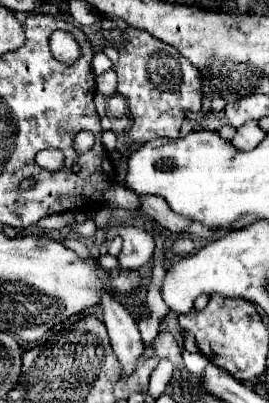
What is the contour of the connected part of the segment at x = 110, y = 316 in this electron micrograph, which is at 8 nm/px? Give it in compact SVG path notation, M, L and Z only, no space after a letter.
M102 295L100 309L104 313L104 325L110 335L112 351L120 361L120 373L122 377L128 377L134 373L136 361L144 351L138 323L112 295Z

